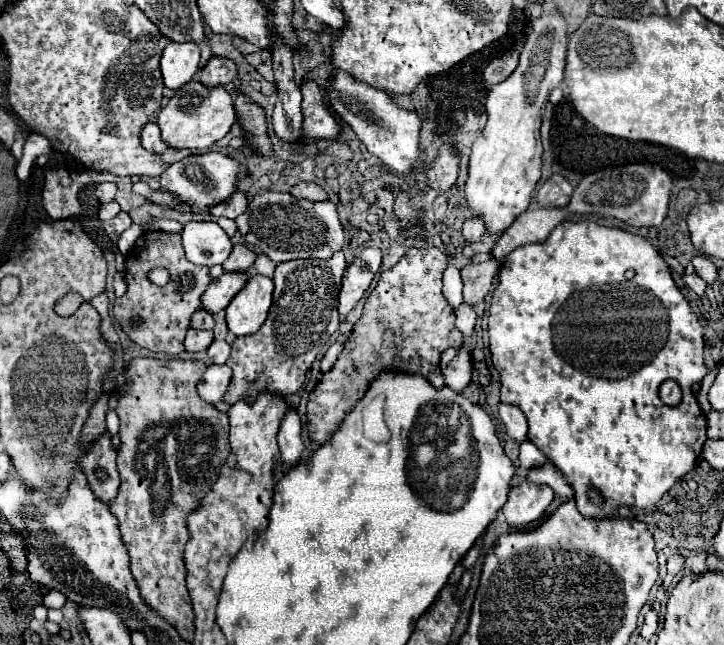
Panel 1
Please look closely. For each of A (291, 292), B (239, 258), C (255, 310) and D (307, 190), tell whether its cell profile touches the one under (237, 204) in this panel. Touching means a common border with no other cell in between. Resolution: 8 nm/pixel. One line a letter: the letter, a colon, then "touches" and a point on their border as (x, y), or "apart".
A: apart
B: apart
C: apart
D: apart

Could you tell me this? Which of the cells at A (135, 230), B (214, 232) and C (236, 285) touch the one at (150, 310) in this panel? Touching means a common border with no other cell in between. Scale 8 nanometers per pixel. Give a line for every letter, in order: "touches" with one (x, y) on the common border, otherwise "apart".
A: touches (134, 243)
B: touches (186, 257)
C: touches (205, 291)

